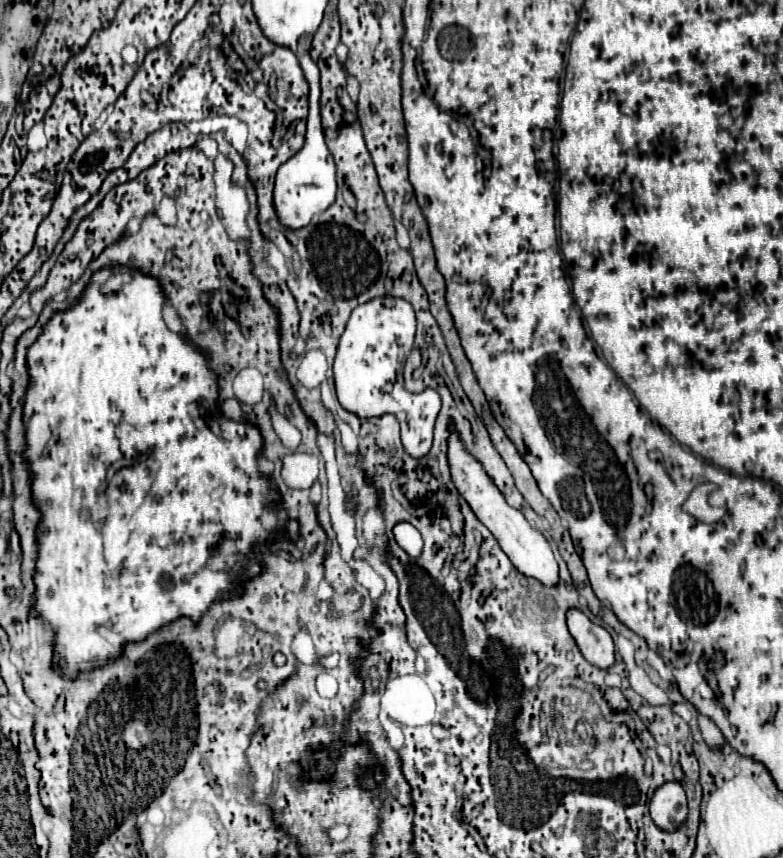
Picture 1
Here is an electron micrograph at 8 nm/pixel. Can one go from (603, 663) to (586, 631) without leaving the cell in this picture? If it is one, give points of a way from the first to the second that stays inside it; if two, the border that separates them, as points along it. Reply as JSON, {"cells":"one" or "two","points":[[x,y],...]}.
{"cells":"one","points":[[594,647]]}

